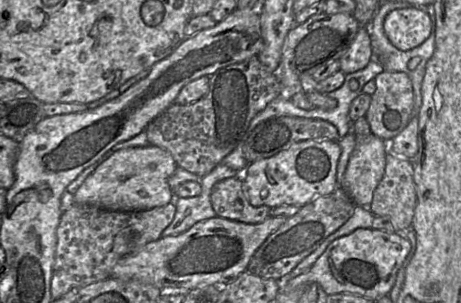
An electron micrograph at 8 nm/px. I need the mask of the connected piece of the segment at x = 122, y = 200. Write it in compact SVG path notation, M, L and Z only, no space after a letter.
M154 145L119 150L84 181L74 195L75 202L122 212L142 211L165 206L177 198L168 183L168 178L177 167L177 163L168 151Z

